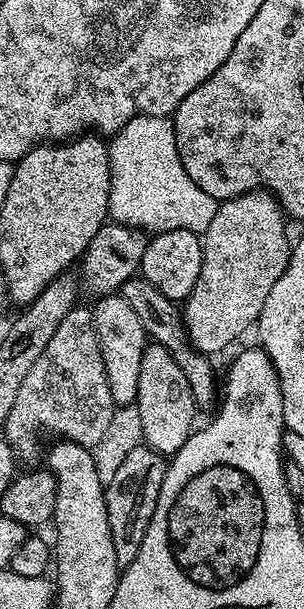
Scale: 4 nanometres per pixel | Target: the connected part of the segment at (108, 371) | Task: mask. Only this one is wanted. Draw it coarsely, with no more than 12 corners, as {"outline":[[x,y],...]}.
{"outline":[[122,294],[94,302],[95,332],[116,408],[137,397],[149,346]]}

